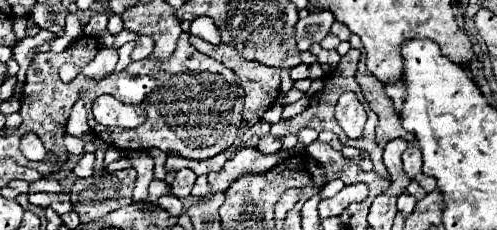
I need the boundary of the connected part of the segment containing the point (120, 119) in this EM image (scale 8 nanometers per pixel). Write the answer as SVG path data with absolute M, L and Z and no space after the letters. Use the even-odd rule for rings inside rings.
M99 96L93 102L93 116L103 126L135 128L145 120L145 112L137 106L125 104L113 96Z

